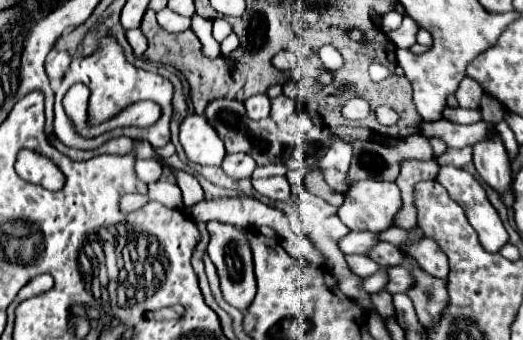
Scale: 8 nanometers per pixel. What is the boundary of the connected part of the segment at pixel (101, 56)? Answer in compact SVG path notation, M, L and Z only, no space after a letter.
M107 37L101 41L99 49L91 55L91 57L79 57L79 59L73 59L71 61L71 67L69 71L65 73L61 85L57 87L57 93L55 93L55 135L69 147L75 147L75 131L73 131L73 125L69 123L67 119L67 113L61 105L61 99L63 95L67 93L67 89L73 85L73 83L85 83L89 89L91 89L91 99L89 99L89 123L103 123L107 121L109 117L117 115L119 111L123 111L127 105L135 103L135 101L143 101L143 99L149 99L149 101L155 101L159 107L161 107L161 119L155 121L155 125L151 127L143 127L139 129L139 139L145 139L149 141L153 147L163 147L165 143L169 143L171 139L171 133L169 133L169 119L171 119L171 93L173 93L173 87L167 79L163 79L161 75L157 73L149 73L149 71L143 71L143 69L137 69L133 67L131 63L125 61L125 55L123 55L123 49L121 45L113 39L113 37Z

